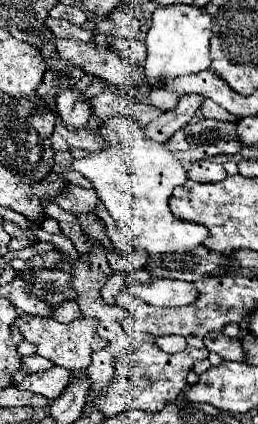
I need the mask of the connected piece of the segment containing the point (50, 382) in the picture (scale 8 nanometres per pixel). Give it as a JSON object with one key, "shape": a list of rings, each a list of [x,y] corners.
{"shape":[[[50,368],[46,372],[36,372],[26,376],[20,384],[16,384],[18,390],[28,390],[32,394],[40,394],[48,400],[56,400],[64,388],[70,384],[70,372],[66,368]]]}

